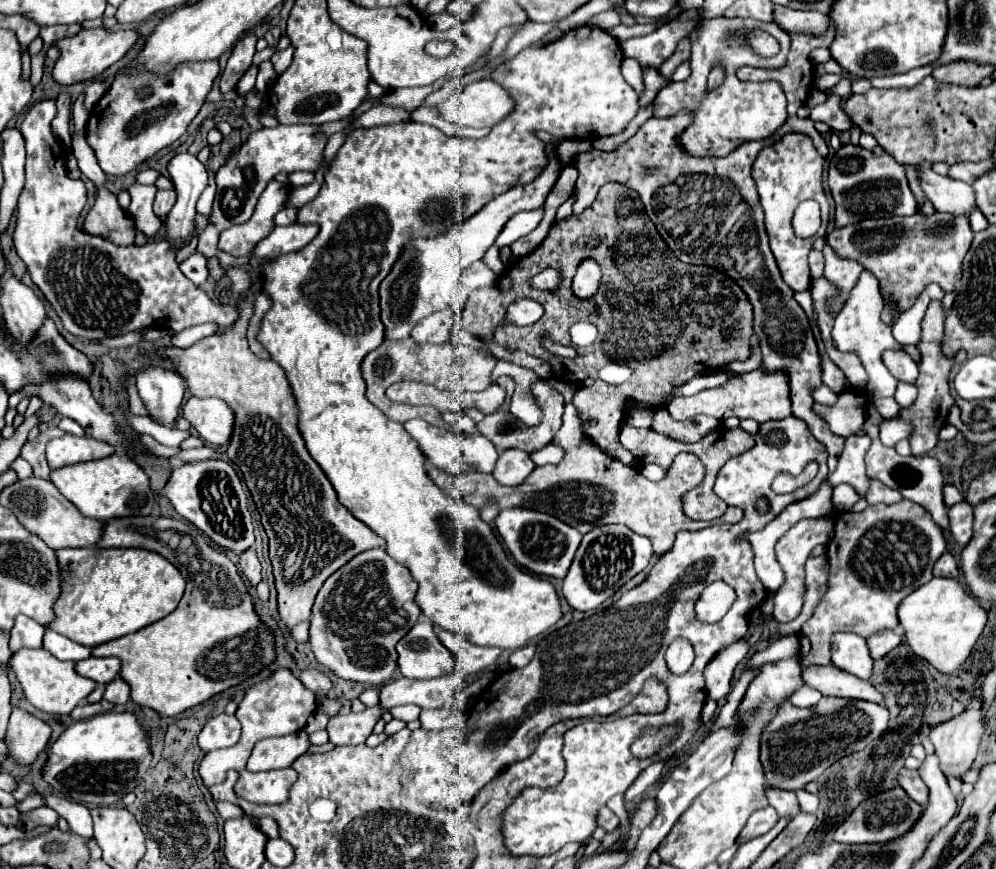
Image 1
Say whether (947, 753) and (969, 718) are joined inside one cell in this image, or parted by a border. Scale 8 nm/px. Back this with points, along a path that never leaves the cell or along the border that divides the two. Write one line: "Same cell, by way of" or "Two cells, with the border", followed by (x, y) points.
Same cell, by way of (956, 736)

